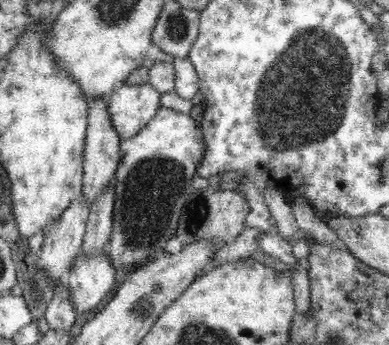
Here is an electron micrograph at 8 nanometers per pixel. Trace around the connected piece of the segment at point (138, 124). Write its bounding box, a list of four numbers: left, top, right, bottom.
[107,82,162,141]

